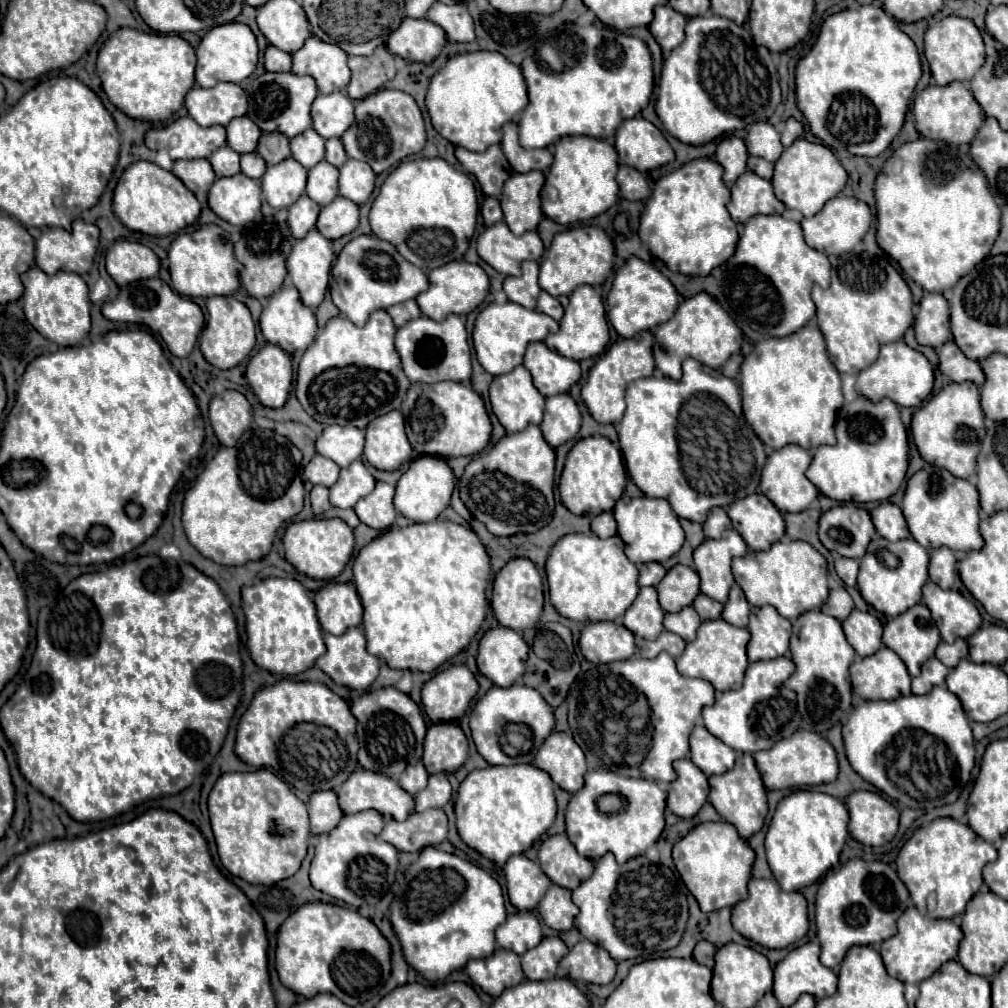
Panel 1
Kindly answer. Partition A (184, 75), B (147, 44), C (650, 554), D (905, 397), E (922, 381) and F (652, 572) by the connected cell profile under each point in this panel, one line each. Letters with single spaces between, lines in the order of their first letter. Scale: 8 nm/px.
A B
C
D E
F

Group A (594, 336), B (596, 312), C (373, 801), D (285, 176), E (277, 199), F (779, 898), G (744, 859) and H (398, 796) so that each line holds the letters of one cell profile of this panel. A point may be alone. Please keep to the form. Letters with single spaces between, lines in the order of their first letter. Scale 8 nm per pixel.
A B
C H
D E
F
G

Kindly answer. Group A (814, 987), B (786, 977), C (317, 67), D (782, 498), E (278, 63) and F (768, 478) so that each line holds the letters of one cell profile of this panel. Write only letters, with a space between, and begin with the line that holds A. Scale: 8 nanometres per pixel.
A B
C
D F
E

